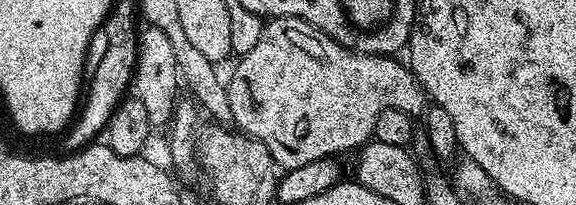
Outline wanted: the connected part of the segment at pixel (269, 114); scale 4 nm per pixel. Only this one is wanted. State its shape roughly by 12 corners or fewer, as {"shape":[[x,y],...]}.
{"shape":[[267,19],[226,84],[282,170],[362,148],[426,92],[394,56]]}

